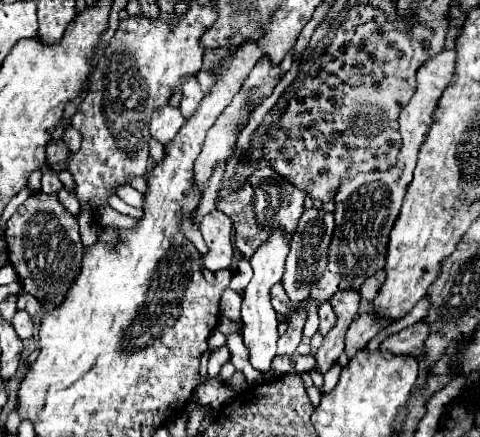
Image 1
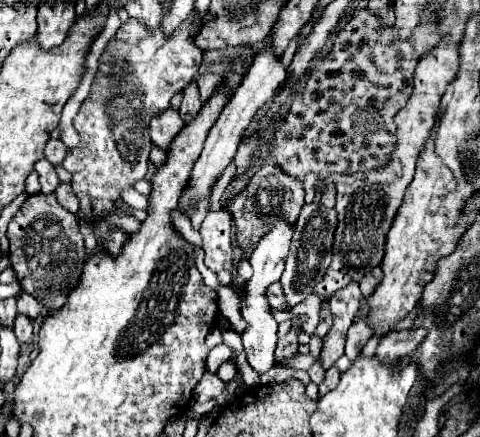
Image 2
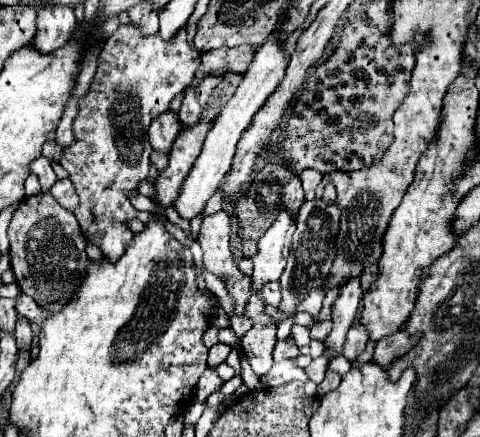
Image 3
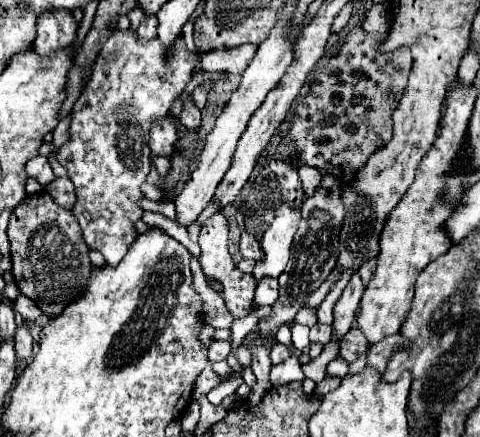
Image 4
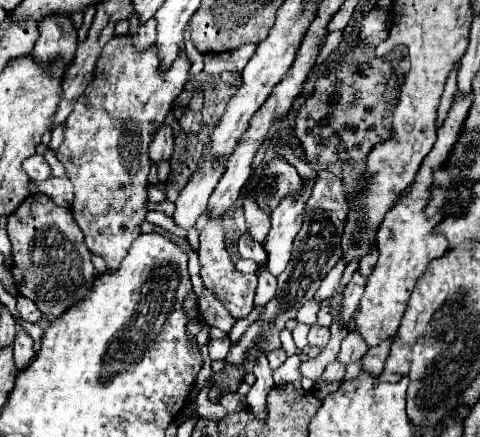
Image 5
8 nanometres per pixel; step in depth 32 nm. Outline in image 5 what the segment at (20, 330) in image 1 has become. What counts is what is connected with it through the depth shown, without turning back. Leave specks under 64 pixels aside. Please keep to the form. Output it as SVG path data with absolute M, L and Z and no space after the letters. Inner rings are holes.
M20 330L14 340L14 360L18 370L24 370L32 360L34 360L34 348L32 348L32 338L26 330Z

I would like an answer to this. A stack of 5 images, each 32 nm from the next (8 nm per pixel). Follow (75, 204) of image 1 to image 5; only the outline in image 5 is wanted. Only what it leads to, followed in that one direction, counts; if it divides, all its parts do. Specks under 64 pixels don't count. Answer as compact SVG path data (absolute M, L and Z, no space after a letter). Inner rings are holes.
M62 176L62 178L52 178L52 180L44 180L44 182L36 182L36 190L34 190L34 192L52 196L54 202L56 202L58 206L64 206L64 208L70 208L72 202L74 202L72 182L70 182L66 176Z

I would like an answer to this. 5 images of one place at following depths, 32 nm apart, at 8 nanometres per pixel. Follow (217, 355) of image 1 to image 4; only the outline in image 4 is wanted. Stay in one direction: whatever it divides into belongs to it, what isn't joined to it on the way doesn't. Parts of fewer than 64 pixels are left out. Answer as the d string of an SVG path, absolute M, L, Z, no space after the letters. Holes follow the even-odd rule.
M216 340L216 342L212 342L212 346L208 348L208 360L210 360L210 362L220 362L220 360L224 360L228 354L230 354L230 342Z

